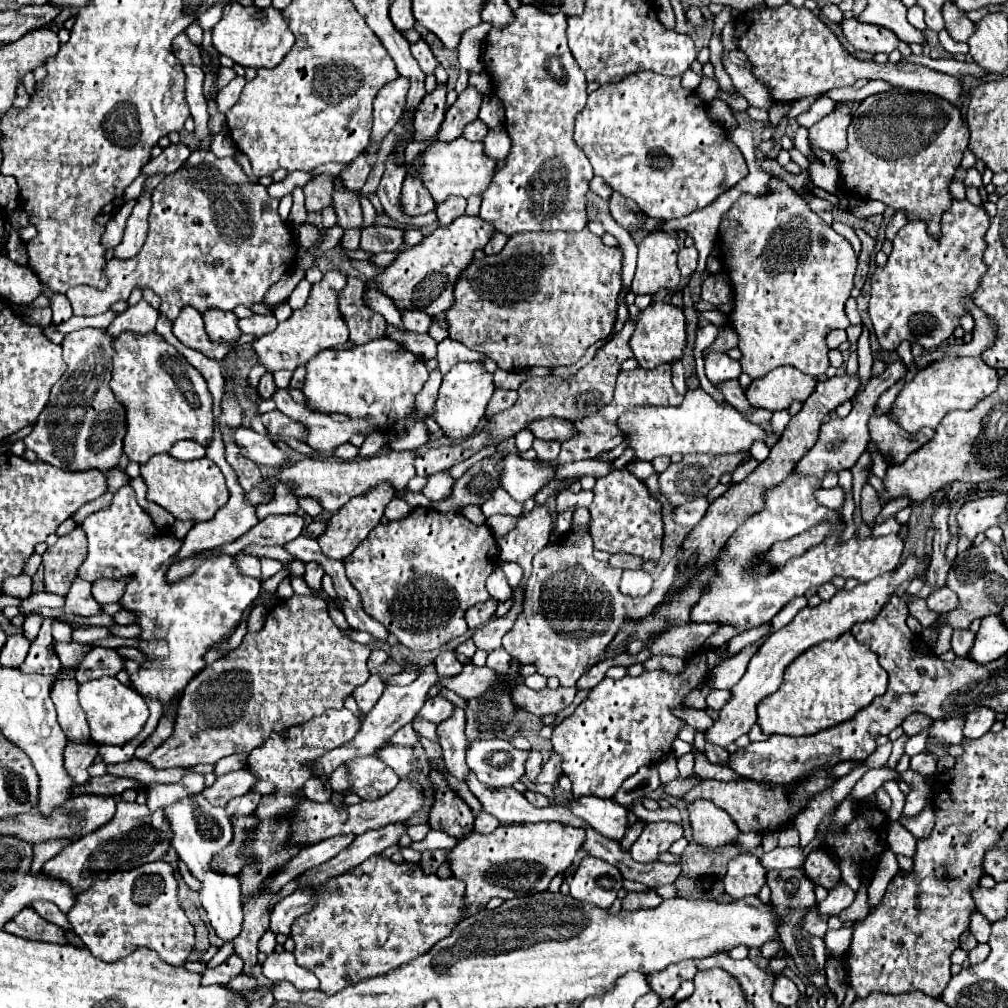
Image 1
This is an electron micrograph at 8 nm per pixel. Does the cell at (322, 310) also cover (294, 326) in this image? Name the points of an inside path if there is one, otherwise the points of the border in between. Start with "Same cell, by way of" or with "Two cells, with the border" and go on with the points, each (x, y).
Same cell, by way of (308, 322)

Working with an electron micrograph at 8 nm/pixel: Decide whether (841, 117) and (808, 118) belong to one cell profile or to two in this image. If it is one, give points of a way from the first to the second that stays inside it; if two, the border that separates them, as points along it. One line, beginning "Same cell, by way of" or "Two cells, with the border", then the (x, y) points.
Two cells, with the border (808, 130), (815, 123), (824, 119), (831, 111), (834, 111), (836, 102)

